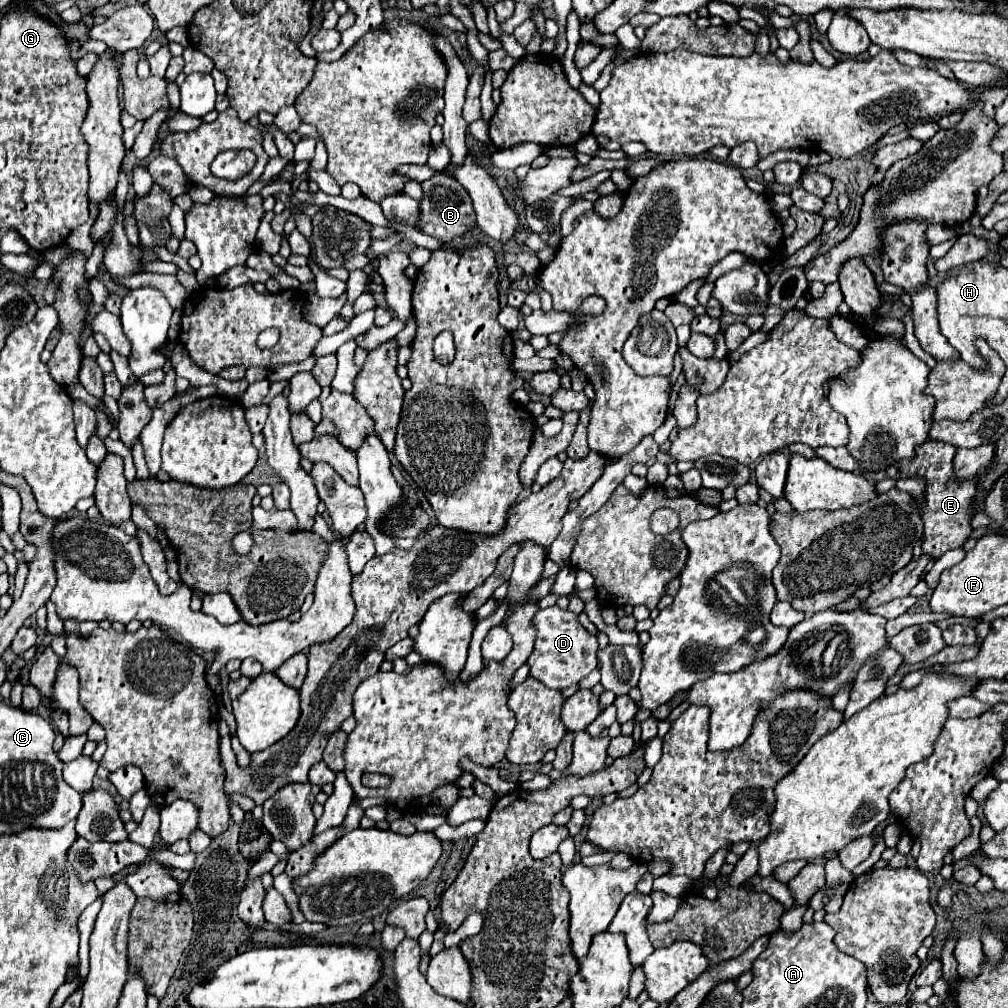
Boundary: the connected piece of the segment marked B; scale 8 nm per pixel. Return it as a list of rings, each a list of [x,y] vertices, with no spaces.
[[[435,173],[431,179],[421,183],[423,187],[423,199],[421,199],[421,221],[419,229],[427,235],[433,235],[445,243],[451,243],[455,237],[461,237],[477,227],[477,221],[473,219],[473,205],[469,199],[469,193],[461,183],[445,173]]]

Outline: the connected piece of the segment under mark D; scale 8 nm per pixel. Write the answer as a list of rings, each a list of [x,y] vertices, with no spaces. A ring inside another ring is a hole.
[[[553,605],[543,611],[537,611],[533,623],[537,627],[537,635],[535,649],[527,659],[529,677],[541,681],[551,689],[565,689],[569,685],[577,685],[587,673],[591,673],[597,667],[597,637],[589,635],[581,627],[575,613]]]

